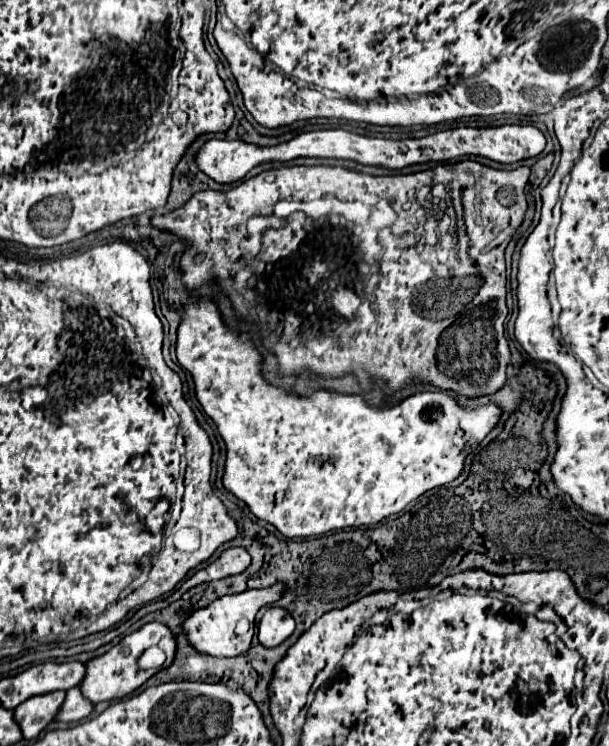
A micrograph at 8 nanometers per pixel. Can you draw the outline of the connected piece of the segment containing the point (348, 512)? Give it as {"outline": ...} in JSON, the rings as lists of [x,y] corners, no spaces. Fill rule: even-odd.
{"outline":[[[208,299],[194,301],[186,309],[186,313],[182,315],[182,323],[178,327],[176,357],[178,357],[178,363],[186,371],[190,371],[190,375],[194,379],[196,397],[198,397],[202,409],[206,411],[206,415],[210,415],[214,419],[214,423],[218,425],[218,431],[220,431],[222,439],[226,441],[226,467],[224,467],[224,477],[222,477],[224,487],[230,493],[234,493],[240,501],[244,501],[258,519],[274,525],[288,539],[314,537],[314,535],[322,535],[322,533],[328,533],[328,531],[334,531],[334,529],[344,529],[344,527],[374,525],[374,523],[382,521],[384,517],[400,513],[410,501],[414,501],[422,493],[426,493],[426,491],[430,491],[434,487],[440,487],[444,483],[454,481],[460,475],[462,467],[464,467],[466,455],[472,453],[478,447],[478,443],[486,437],[486,433],[490,433],[490,429],[498,423],[498,417],[500,417],[500,409],[496,405],[492,405],[492,403],[476,407],[476,409],[460,409],[456,405],[456,401],[448,393],[428,393],[428,391],[416,393],[416,395],[404,399],[400,405],[396,405],[396,407],[384,407],[384,409],[370,407],[358,395],[340,395],[340,393],[328,393],[328,391],[322,391],[322,389],[314,391],[314,395],[308,397],[308,399],[300,399],[292,391],[282,391],[278,387],[272,387],[272,385],[268,385],[260,377],[260,353],[254,349],[254,345],[250,343],[250,339],[246,335],[244,337],[236,335],[234,331],[228,331],[224,327],[216,305],[210,303]],[[278,491],[286,491],[286,497],[280,503],[276,503],[276,493]]]}

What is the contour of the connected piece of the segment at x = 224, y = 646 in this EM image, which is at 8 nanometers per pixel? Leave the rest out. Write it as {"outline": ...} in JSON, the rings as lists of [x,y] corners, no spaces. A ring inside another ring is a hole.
{"outline":[[[274,585],[274,587],[262,589],[262,591],[258,589],[258,591],[244,591],[238,595],[218,597],[208,607],[192,611],[184,619],[182,631],[188,639],[188,643],[202,655],[210,655],[210,657],[242,655],[250,649],[252,631],[254,631],[254,617],[258,613],[258,609],[262,605],[272,605],[274,601],[280,599],[280,595],[282,595],[282,585]],[[248,623],[250,623],[250,629],[248,629]]]}

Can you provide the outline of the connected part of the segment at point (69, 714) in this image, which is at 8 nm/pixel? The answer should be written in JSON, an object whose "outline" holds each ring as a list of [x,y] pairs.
{"outline":[[[74,687],[74,689],[66,691],[66,699],[56,713],[56,721],[80,721],[80,719],[88,717],[92,709],[94,709],[94,705],[82,697],[80,687]]]}

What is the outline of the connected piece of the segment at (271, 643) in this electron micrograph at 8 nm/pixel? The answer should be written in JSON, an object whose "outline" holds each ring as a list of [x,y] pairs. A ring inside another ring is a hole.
{"outline":[[[268,607],[266,615],[262,617],[262,621],[258,625],[260,643],[264,643],[268,647],[276,647],[292,633],[294,633],[292,615],[282,607]]]}

